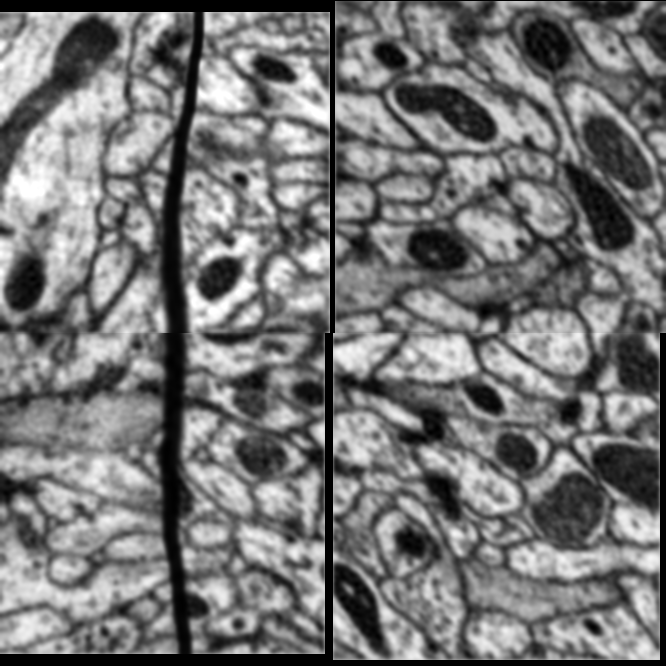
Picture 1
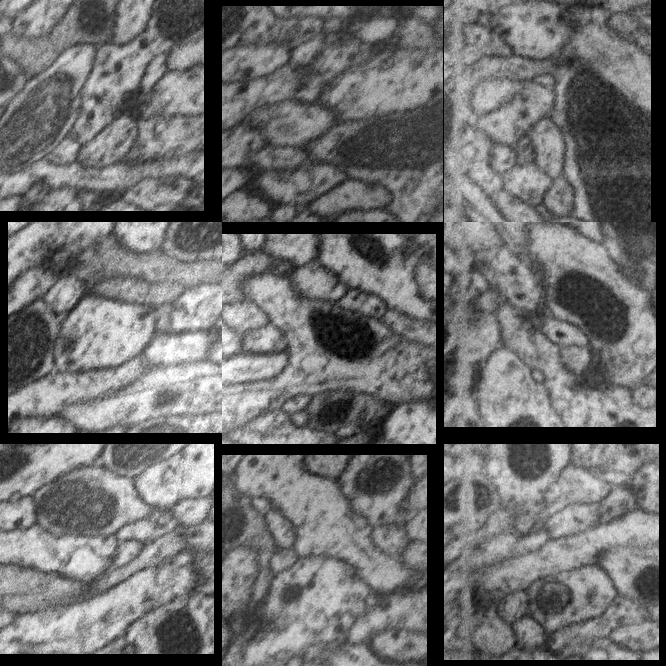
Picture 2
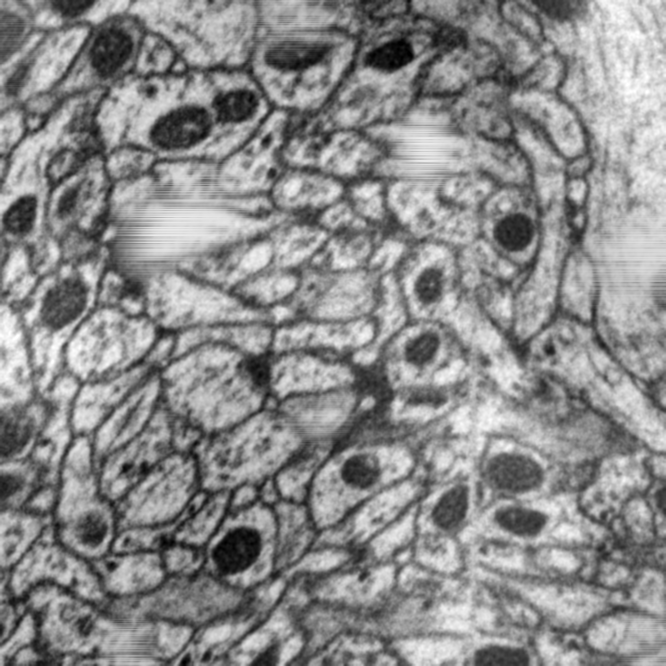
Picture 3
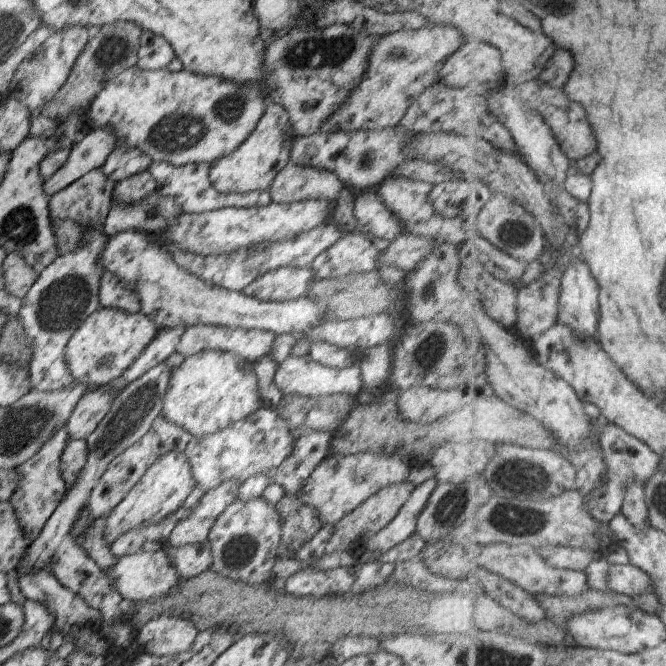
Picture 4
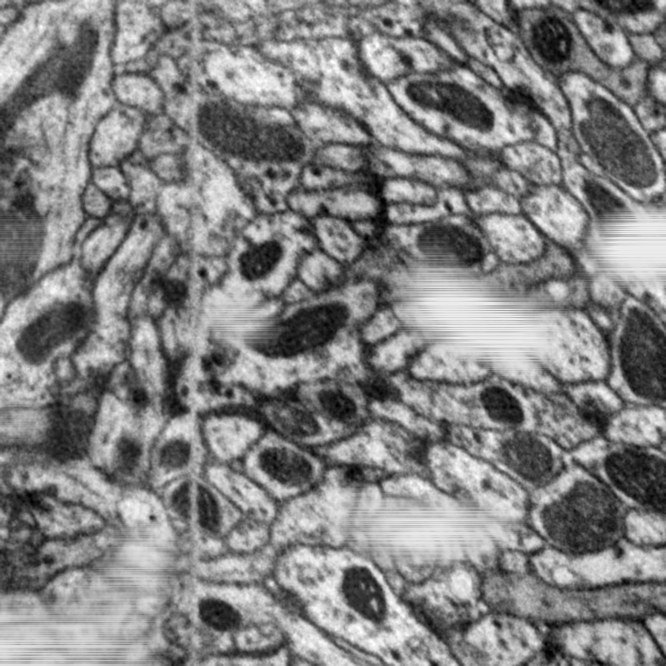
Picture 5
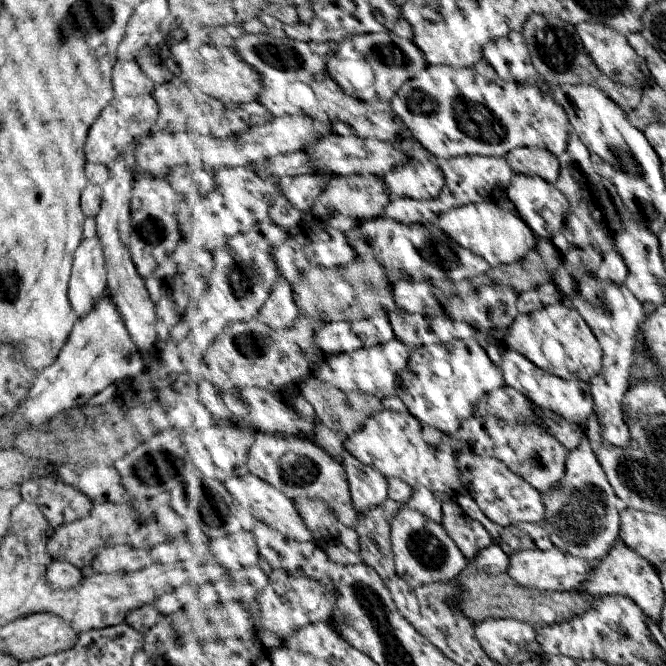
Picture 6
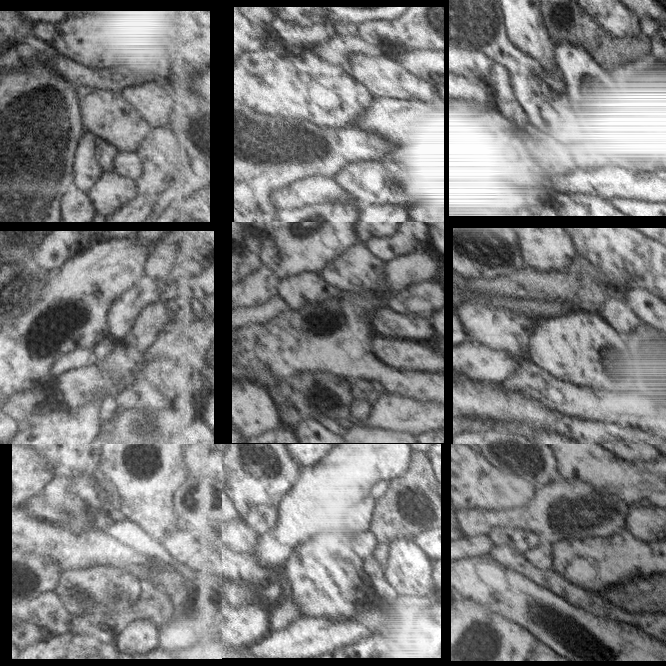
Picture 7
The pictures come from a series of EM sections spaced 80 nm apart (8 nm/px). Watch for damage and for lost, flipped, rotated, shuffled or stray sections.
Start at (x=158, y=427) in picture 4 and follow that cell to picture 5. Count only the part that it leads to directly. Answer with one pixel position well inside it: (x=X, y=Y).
(x=532, y=460)

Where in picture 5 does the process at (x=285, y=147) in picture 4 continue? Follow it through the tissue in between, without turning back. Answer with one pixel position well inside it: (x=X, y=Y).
(x=396, y=191)

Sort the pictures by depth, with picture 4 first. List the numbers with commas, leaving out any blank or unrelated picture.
4, 3, 6, 1, 5, 2, 7

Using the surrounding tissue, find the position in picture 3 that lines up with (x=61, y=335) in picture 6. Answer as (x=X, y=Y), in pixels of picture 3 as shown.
(x=604, y=335)

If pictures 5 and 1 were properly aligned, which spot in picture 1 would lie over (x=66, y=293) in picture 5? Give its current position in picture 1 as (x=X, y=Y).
(x=81, y=305)

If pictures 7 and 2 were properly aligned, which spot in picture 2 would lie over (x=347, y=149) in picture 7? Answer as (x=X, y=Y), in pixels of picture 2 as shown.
(x=328, y=148)

